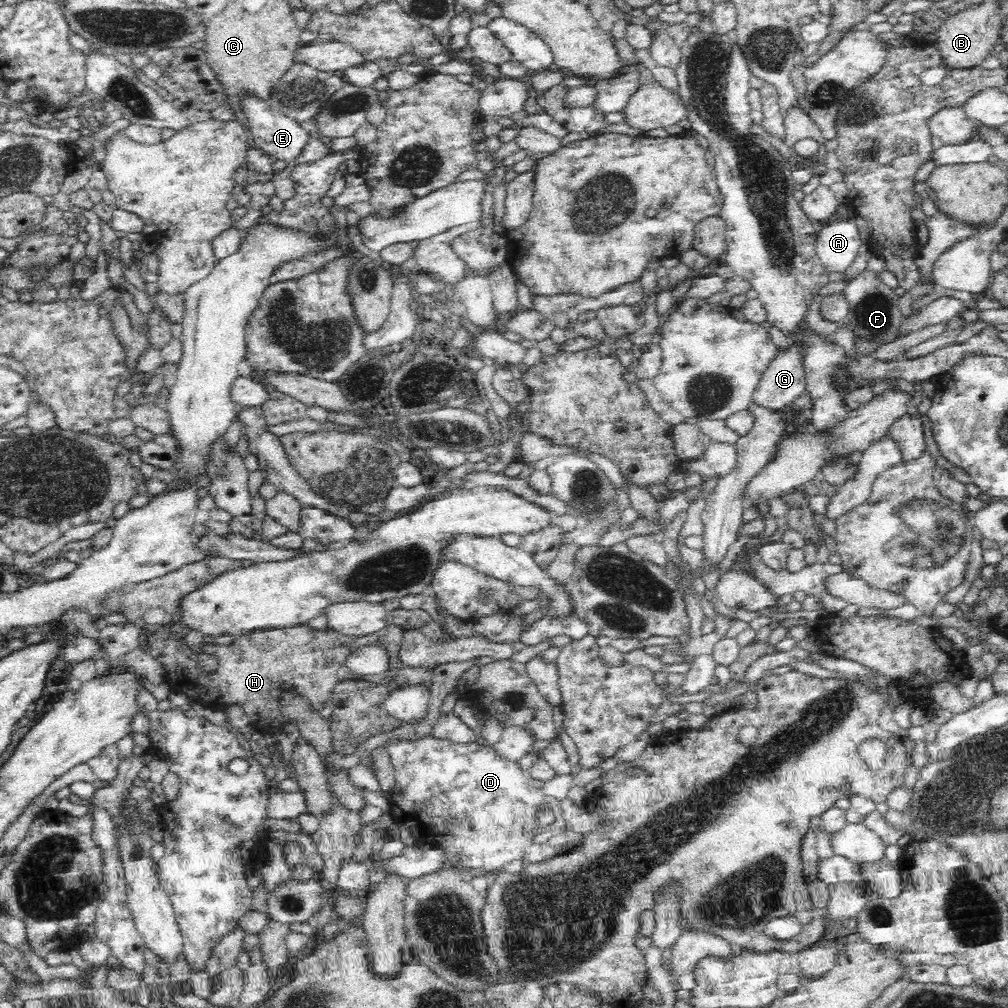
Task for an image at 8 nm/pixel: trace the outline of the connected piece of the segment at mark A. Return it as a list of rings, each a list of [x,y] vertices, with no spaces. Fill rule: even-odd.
[[[838,218],[818,229],[815,252],[824,269],[844,273],[860,254],[862,236],[848,219]]]

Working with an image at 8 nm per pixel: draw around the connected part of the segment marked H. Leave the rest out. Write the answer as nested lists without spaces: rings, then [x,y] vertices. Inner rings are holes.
[[[166,623],[145,637],[145,644],[150,656],[155,658],[165,671],[165,683],[170,687],[170,693],[182,693],[190,702],[200,703],[213,709],[228,710],[238,706],[242,713],[251,721],[253,732],[262,733],[265,737],[270,733],[282,733],[284,725],[298,724],[298,719],[287,718],[283,698],[290,693],[306,703],[307,714],[318,713],[329,703],[333,689],[338,682],[348,679],[360,679],[354,675],[345,664],[349,652],[364,645],[380,645],[388,648],[390,644],[401,646],[404,629],[388,625],[384,630],[369,635],[340,634],[334,629],[316,630],[308,624],[293,626],[285,629],[262,629],[247,632],[235,637],[232,644],[202,643],[198,650],[191,650],[186,644],[184,632],[174,631],[173,623]],[[199,654],[213,654],[218,658],[218,674],[204,677],[198,672],[197,658]]]

